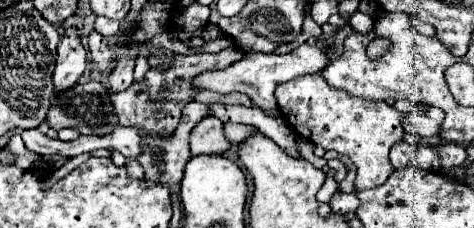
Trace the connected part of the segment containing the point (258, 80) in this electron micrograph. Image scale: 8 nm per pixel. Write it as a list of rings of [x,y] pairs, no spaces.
[[[324,24],[322,26],[322,36],[316,38],[314,44],[302,44],[298,46],[294,52],[290,54],[284,54],[284,56],[278,56],[278,54],[262,54],[262,52],[252,52],[252,54],[246,54],[240,62],[224,68],[224,70],[214,70],[214,72],[204,72],[200,74],[198,78],[194,78],[194,86],[196,88],[206,88],[206,90],[214,90],[218,94],[228,94],[228,92],[242,92],[246,94],[252,104],[256,108],[260,108],[264,114],[272,116],[272,118],[278,118],[280,116],[280,110],[278,110],[278,104],[276,104],[276,98],[274,98],[274,88],[280,84],[280,82],[286,82],[286,80],[294,80],[298,76],[304,76],[304,74],[320,74],[326,66],[328,66],[328,54],[326,54],[326,48],[324,48],[324,40],[330,38],[330,34],[334,36],[336,30],[330,26],[330,24]]]

